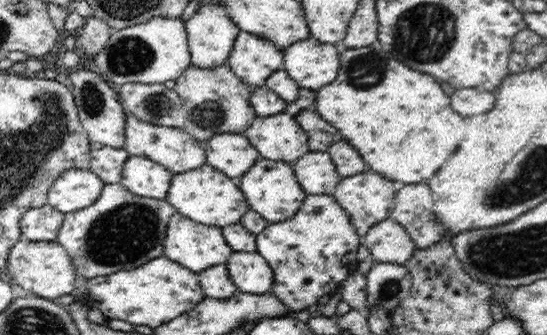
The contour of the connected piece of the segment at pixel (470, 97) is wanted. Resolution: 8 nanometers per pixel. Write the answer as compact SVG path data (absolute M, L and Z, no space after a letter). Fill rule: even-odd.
M456 89L451 96L451 106L461 116L475 116L491 110L495 94L485 89Z

